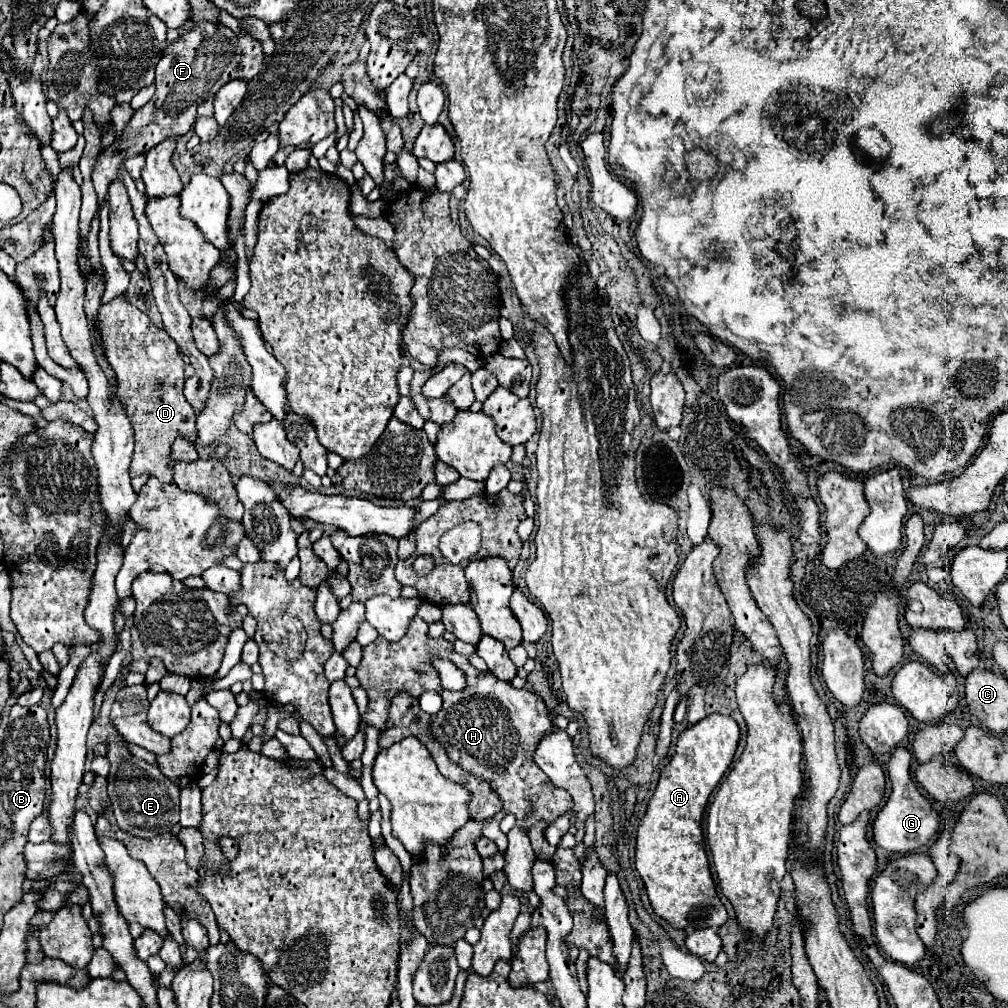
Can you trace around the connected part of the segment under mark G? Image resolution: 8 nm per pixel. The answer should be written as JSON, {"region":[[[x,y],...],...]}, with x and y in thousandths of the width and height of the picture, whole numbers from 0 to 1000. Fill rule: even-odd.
{"region":[[[890,741],[882,753],[882,773],[884,773],[884,791],[878,801],[872,805],[870,813],[866,814],[866,832],[872,840],[880,842],[882,846],[908,846],[912,840],[920,838],[932,820],[932,809],[924,801],[924,797],[912,787],[908,777],[904,775],[904,749],[900,743]]]}

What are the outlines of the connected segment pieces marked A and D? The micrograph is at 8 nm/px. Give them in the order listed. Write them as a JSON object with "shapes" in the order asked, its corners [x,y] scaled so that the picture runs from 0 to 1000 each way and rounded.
{"shapes":[[[[707,707],[682,721],[672,735],[670,749],[656,763],[656,771],[642,807],[632,824],[630,860],[640,876],[648,904],[670,922],[715,920],[721,916],[721,904],[715,896],[699,848],[695,813],[705,785],[715,775],[727,755],[733,735],[729,713]]],[[[124,291],[100,305],[100,322],[106,340],[106,356],[118,376],[116,394],[132,422],[134,451],[128,469],[130,473],[150,471],[160,477],[172,477],[174,455],[170,453],[170,443],[174,436],[182,434],[193,441],[195,434],[193,412],[182,392],[186,378],[182,352],[166,328],[156,326],[146,311],[126,299]]]]}

